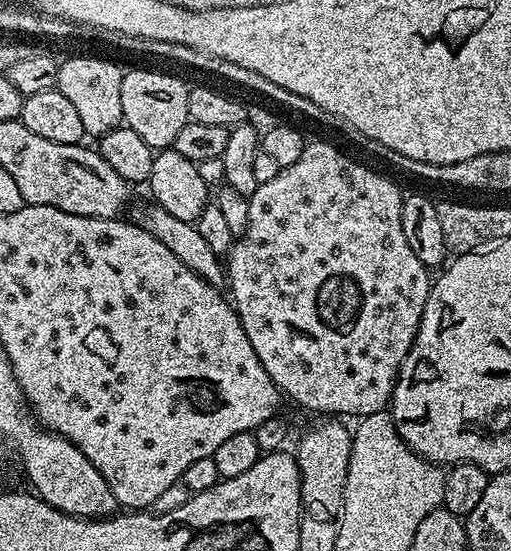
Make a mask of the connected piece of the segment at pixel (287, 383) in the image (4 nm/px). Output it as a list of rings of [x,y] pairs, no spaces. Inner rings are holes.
[[[314,141],[307,142],[296,165],[281,168],[276,177],[272,177],[272,181],[259,183],[256,193],[248,196],[250,224],[228,254],[228,295],[238,313],[238,319],[244,325],[244,333],[248,333],[248,341],[252,341],[252,349],[256,349],[256,357],[260,357],[260,365],[264,365],[268,377],[272,377],[285,398],[287,395],[292,402],[299,403],[310,411],[323,411],[321,414],[326,417],[361,417],[386,411],[394,395],[398,370],[402,368],[404,357],[408,357],[412,349],[412,341],[418,332],[432,282],[431,272],[420,261],[420,257],[412,253],[412,245],[408,245],[408,237],[404,237],[404,225],[400,225],[403,198],[403,192],[398,192],[397,185],[392,180],[385,179],[380,172],[349,159],[340,148],[333,147],[330,143]]]

